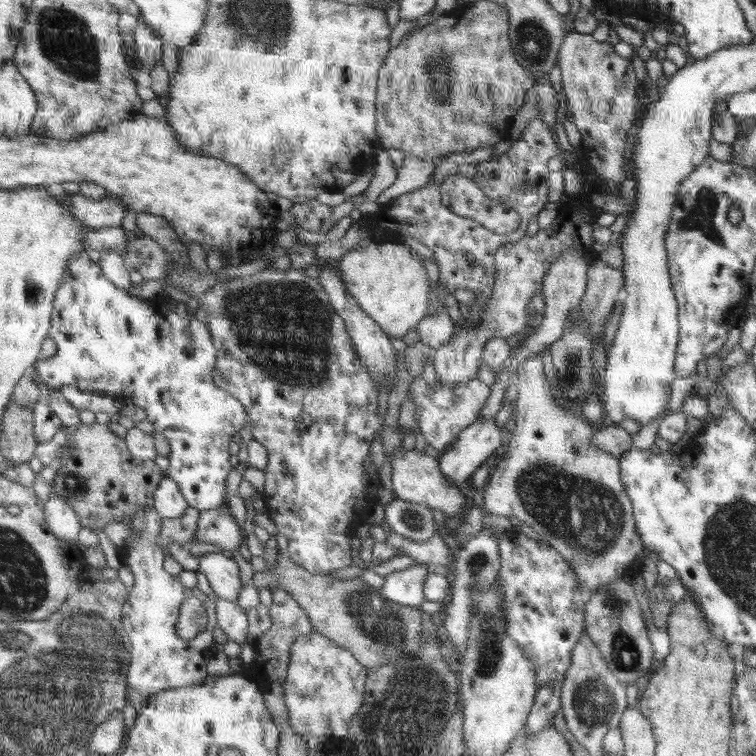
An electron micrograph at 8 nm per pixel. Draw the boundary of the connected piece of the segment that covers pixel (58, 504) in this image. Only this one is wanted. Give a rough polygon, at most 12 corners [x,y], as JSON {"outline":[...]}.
{"outline":[[53,488],[46,516],[60,539],[79,546],[76,507]]}

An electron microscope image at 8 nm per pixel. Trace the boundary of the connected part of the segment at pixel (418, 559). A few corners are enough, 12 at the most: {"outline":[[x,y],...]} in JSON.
{"outline":[[390,531],[384,541],[416,563],[456,561],[438,534],[417,542]]}

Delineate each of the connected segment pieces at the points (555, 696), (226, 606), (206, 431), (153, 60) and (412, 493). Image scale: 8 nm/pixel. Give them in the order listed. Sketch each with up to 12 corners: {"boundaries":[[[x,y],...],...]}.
{"boundaries":[[[560,681],[542,685],[524,733],[534,735],[561,710]],[[216,598],[217,626],[228,640],[247,640],[248,619],[236,602]],[[70,257],[48,388],[146,410],[189,506],[230,502],[251,421],[217,345]],[[140,17],[132,35],[142,65],[161,62],[163,42]],[[394,454],[398,499],[427,504],[456,518],[466,504],[437,455]]]}

